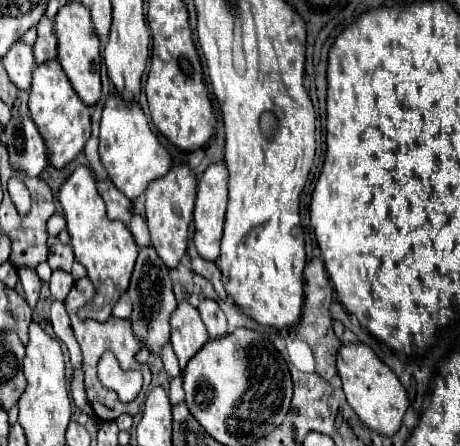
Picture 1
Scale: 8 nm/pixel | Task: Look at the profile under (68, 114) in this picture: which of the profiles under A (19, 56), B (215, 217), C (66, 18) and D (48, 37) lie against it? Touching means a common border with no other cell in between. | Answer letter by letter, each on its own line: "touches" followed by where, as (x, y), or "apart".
A: touches (31, 77)
B: apart
C: touches (71, 84)
D: touches (46, 61)

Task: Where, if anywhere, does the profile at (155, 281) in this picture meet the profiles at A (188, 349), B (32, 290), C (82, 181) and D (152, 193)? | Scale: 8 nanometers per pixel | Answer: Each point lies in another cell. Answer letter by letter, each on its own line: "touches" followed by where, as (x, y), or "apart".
A: touches (169, 323)
B: apart
C: touches (133, 270)
D: touches (159, 256)

